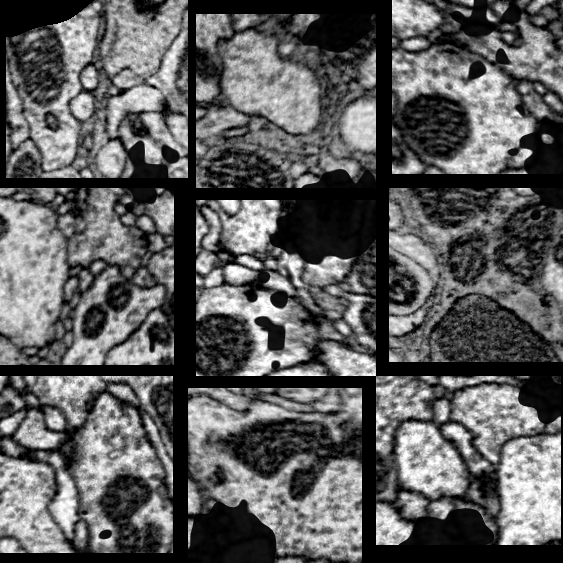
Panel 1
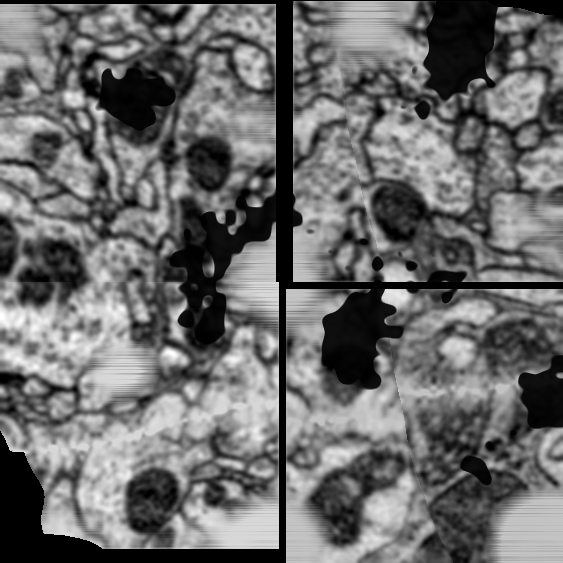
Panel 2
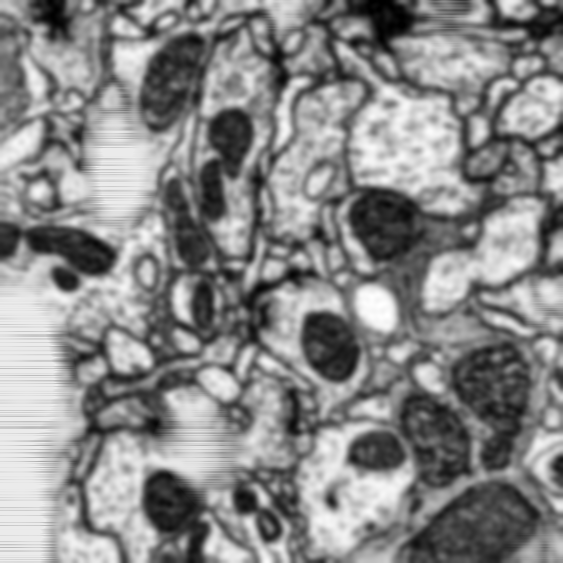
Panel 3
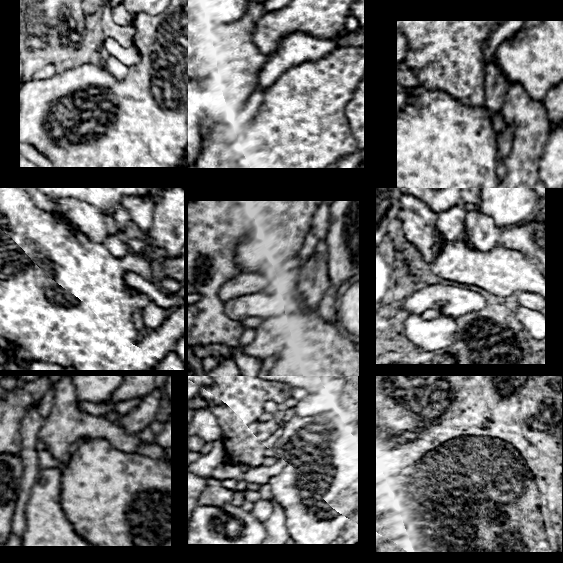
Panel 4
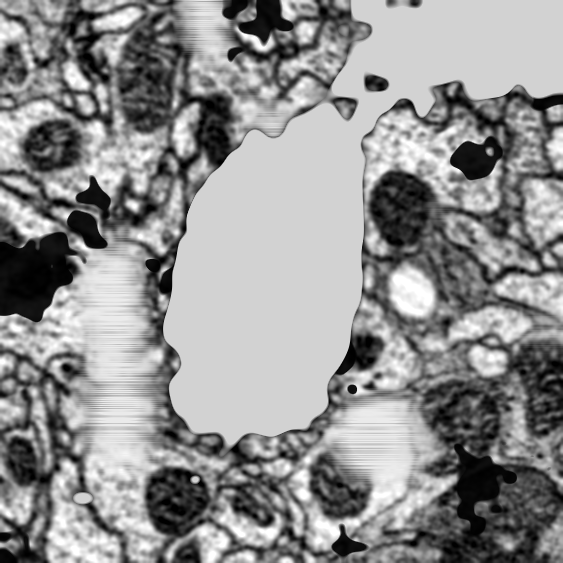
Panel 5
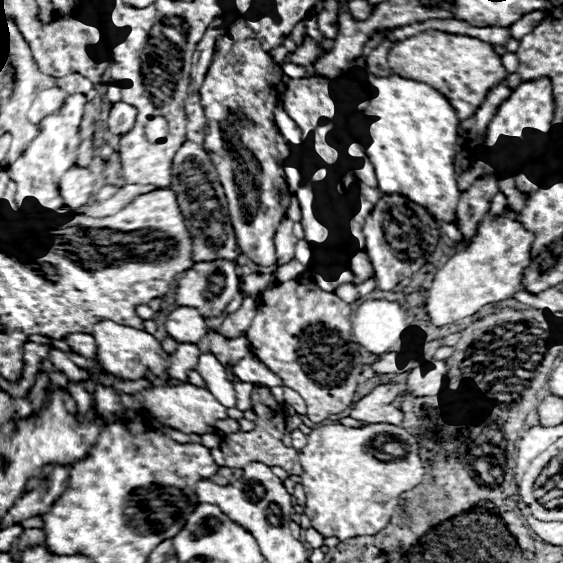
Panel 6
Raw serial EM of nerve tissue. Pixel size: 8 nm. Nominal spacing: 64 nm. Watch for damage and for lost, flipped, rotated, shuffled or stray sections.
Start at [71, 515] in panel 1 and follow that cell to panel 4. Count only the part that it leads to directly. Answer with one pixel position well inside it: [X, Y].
[297, 48]

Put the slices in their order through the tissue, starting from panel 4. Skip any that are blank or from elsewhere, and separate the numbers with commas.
4, 5, 2, 3, 1, 6

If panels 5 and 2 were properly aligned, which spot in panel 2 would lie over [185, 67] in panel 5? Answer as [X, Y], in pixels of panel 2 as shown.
[181, 104]

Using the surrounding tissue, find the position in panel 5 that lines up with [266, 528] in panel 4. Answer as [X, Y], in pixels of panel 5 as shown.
[281, 519]

